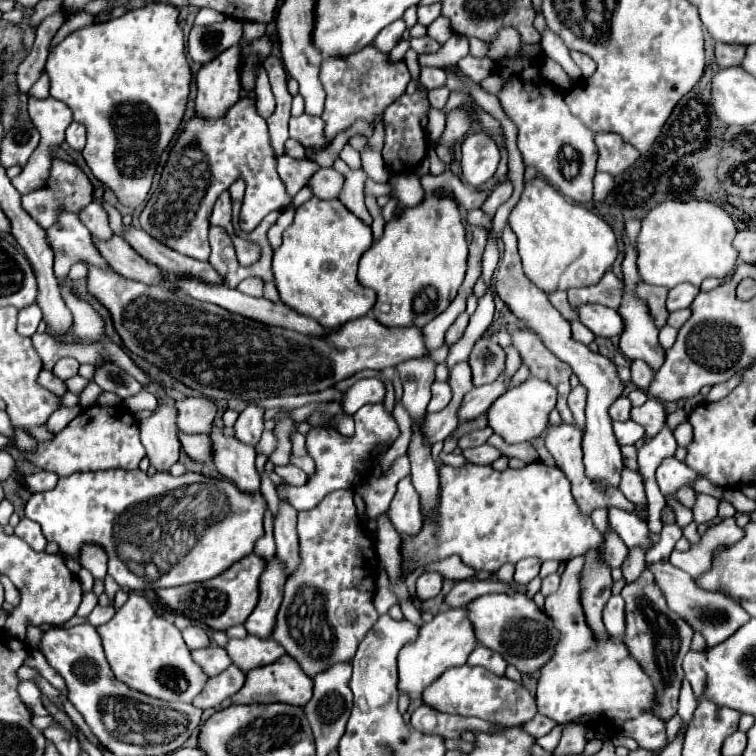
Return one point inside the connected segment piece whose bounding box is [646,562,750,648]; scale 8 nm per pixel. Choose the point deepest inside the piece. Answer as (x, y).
(713, 614)

